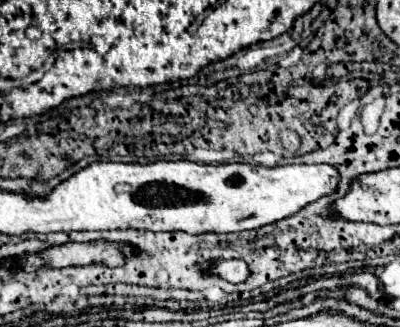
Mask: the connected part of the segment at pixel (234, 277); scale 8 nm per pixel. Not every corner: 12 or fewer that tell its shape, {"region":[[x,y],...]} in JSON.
{"region":[[218,260],[212,272],[232,284],[246,280],[242,260]]}

